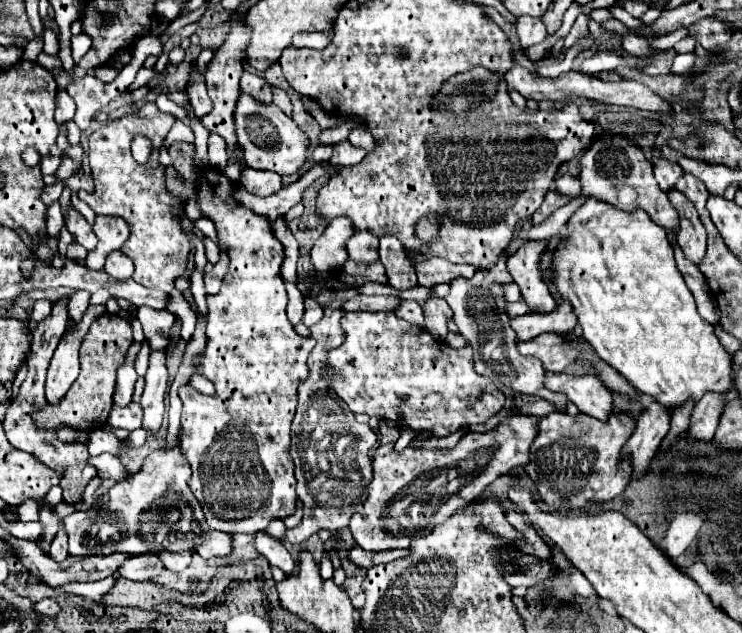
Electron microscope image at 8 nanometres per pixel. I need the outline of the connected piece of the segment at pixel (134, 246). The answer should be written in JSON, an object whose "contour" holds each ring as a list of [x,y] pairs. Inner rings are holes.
{"contour":[[[145,103],[137,113],[99,127],[89,137],[87,151],[91,173],[95,179],[95,193],[83,197],[95,213],[123,217],[129,223],[131,237],[125,241],[121,251],[135,263],[133,279],[147,289],[159,289],[165,293],[171,293],[175,287],[175,279],[185,273],[187,255],[191,249],[189,239],[181,233],[179,221],[171,215],[171,207],[181,203],[167,195],[163,167],[155,157],[173,121],[175,117],[169,113],[161,113],[155,103]],[[135,135],[145,135],[153,143],[153,153],[145,165],[139,165],[131,155],[131,141]]]}

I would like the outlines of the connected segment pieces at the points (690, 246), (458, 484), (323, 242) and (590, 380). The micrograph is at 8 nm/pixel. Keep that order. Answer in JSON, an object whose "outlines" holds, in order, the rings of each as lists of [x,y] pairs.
{"outlines":[[[[669,189],[667,195],[679,213],[677,241],[683,247],[685,257],[697,265],[705,255],[707,233],[705,233],[705,229],[697,217],[695,207],[691,205],[691,201],[687,201],[687,197],[683,197],[683,193],[679,193],[677,189]]],[[[511,413],[501,417],[499,425],[487,433],[467,433],[461,441],[449,451],[429,451],[429,449],[403,449],[401,453],[389,453],[373,459],[373,481],[369,483],[369,497],[363,505],[363,511],[357,517],[351,517],[349,529],[359,547],[367,551],[389,551],[389,549],[409,549],[411,537],[427,535],[435,525],[447,521],[457,509],[467,507],[473,499],[481,497],[489,483],[501,473],[509,473],[513,467],[523,467],[529,461],[531,441],[539,435],[539,417]]],[[[347,217],[333,219],[311,249],[310,256],[314,270],[319,273],[329,273],[341,269],[343,261],[347,261],[345,243],[351,235],[353,229]]],[[[547,371],[543,381],[547,389],[567,395],[567,399],[573,401],[581,413],[607,421],[607,415],[613,409],[611,393],[595,375],[573,375],[565,371],[563,373]]]]}

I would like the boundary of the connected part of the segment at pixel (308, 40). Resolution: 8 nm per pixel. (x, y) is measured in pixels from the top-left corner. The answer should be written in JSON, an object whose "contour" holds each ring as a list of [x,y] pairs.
{"contour":[[[315,31],[315,33],[297,33],[297,37],[293,39],[295,49],[307,47],[307,49],[325,49],[333,39],[333,31]]]}

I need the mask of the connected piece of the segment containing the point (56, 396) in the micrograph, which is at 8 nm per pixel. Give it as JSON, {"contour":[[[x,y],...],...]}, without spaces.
{"contour":[[[73,323],[73,327],[63,335],[59,341],[59,347],[53,353],[49,371],[47,371],[47,383],[45,383],[45,395],[47,401],[57,403],[73,385],[73,381],[79,375],[79,347],[85,337],[85,329],[81,329],[81,323]]]}

